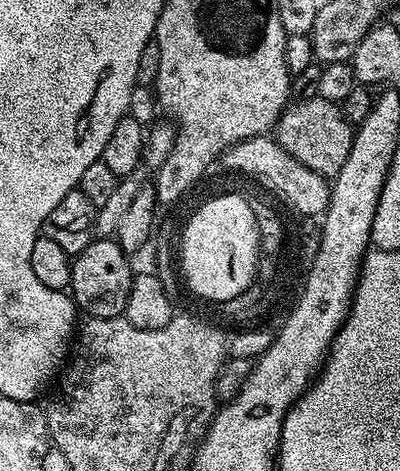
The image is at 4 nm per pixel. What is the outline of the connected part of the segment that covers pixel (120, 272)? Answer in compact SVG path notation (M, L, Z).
M93 238L72 260L70 295L79 311L89 317L110 318L123 316L126 298L130 298L130 286L134 267L129 253L122 250L112 238Z

